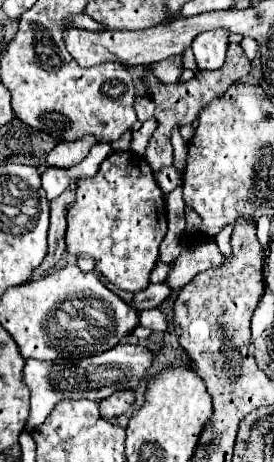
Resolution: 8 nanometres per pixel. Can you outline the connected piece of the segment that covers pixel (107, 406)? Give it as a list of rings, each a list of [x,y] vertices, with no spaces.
[[[120,390],[120,392],[116,392],[110,398],[104,398],[100,402],[100,416],[102,418],[120,416],[132,402],[134,402],[134,392],[132,390]]]

